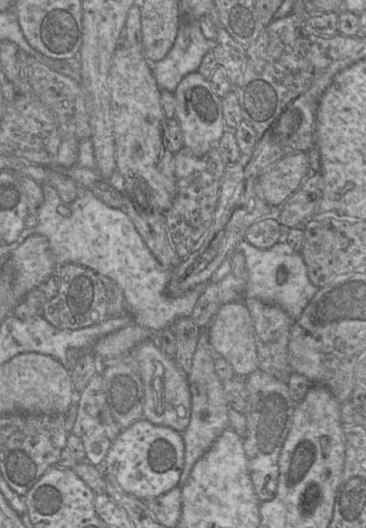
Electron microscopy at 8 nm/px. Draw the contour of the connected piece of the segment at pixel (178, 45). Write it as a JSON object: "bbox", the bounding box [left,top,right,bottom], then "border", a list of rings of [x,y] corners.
{"bbox":[152,18,215,93],"border":[[[180,18],[180,24],[172,48],[163,59],[152,63],[152,72],[160,90],[174,93],[179,82],[187,74],[197,71],[205,54],[213,50],[214,47],[215,41],[206,39],[202,34],[199,21],[187,22]]]}

